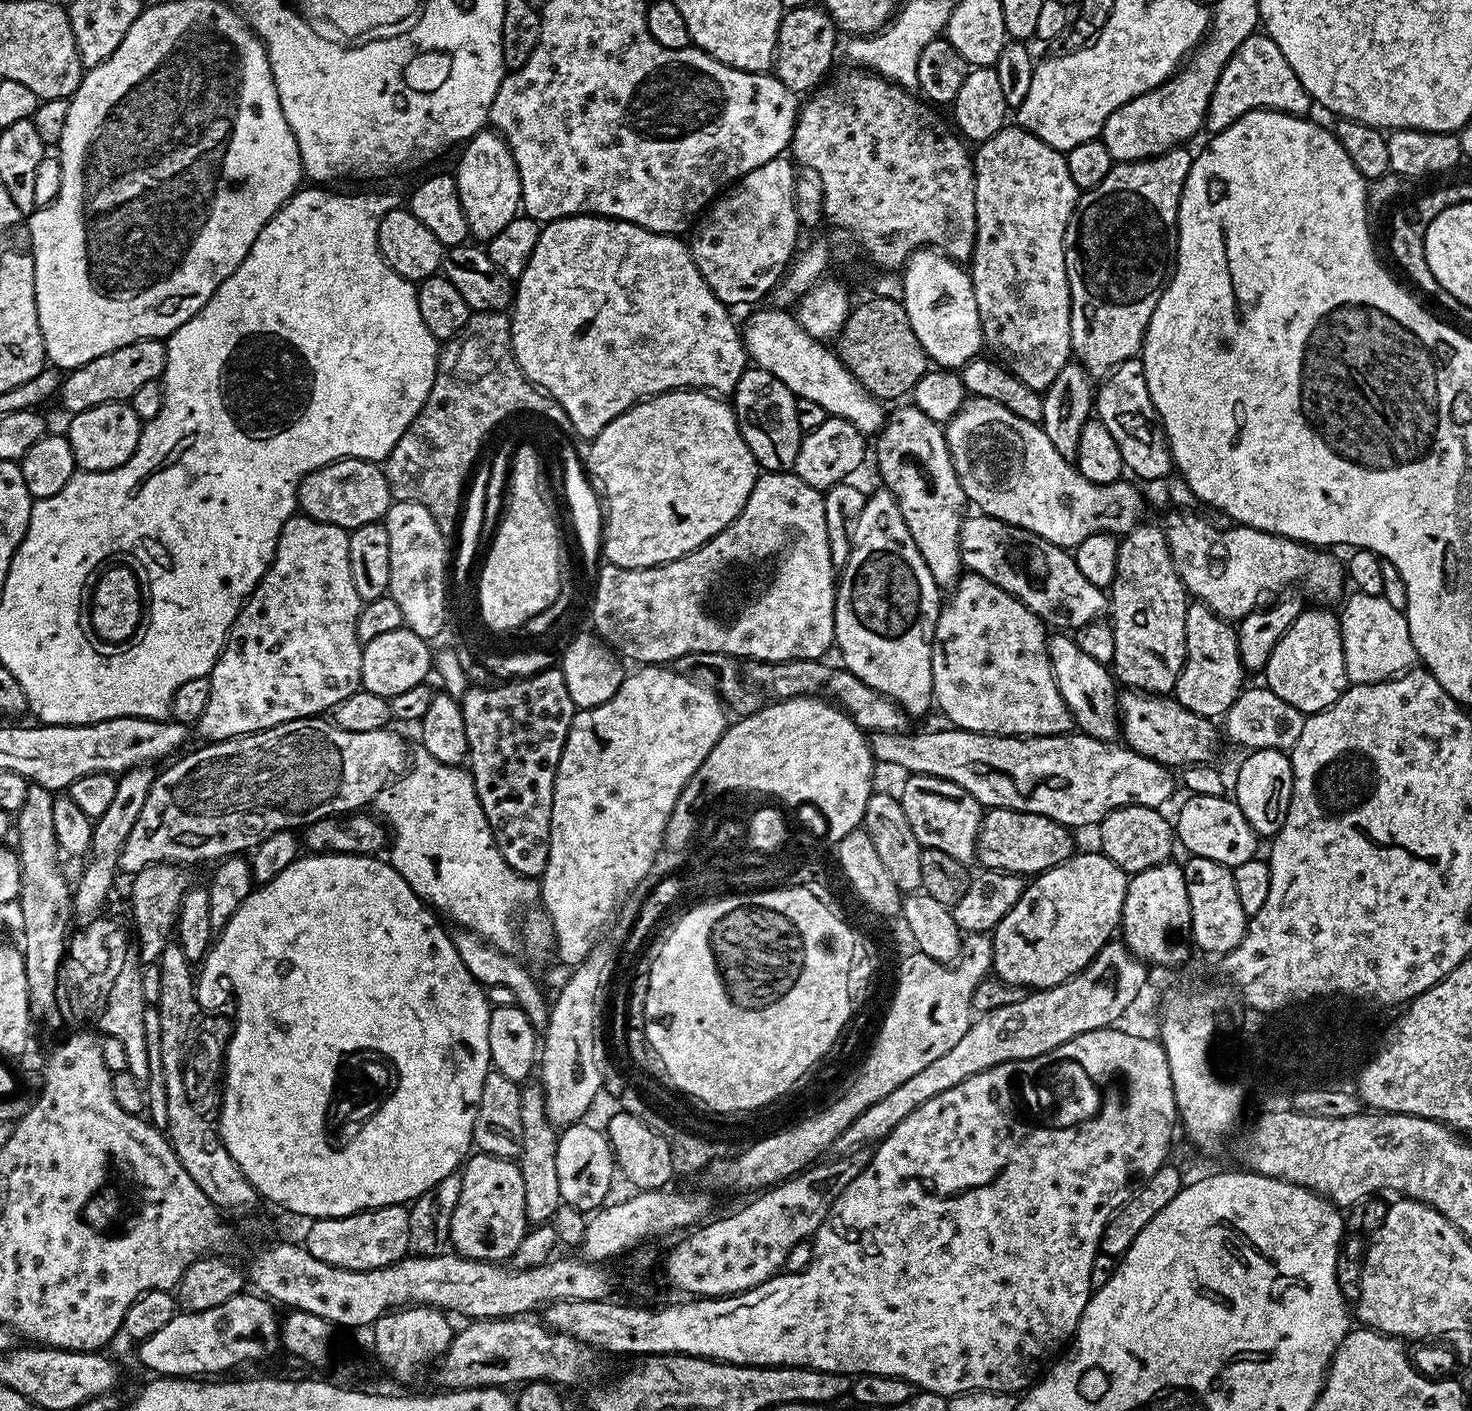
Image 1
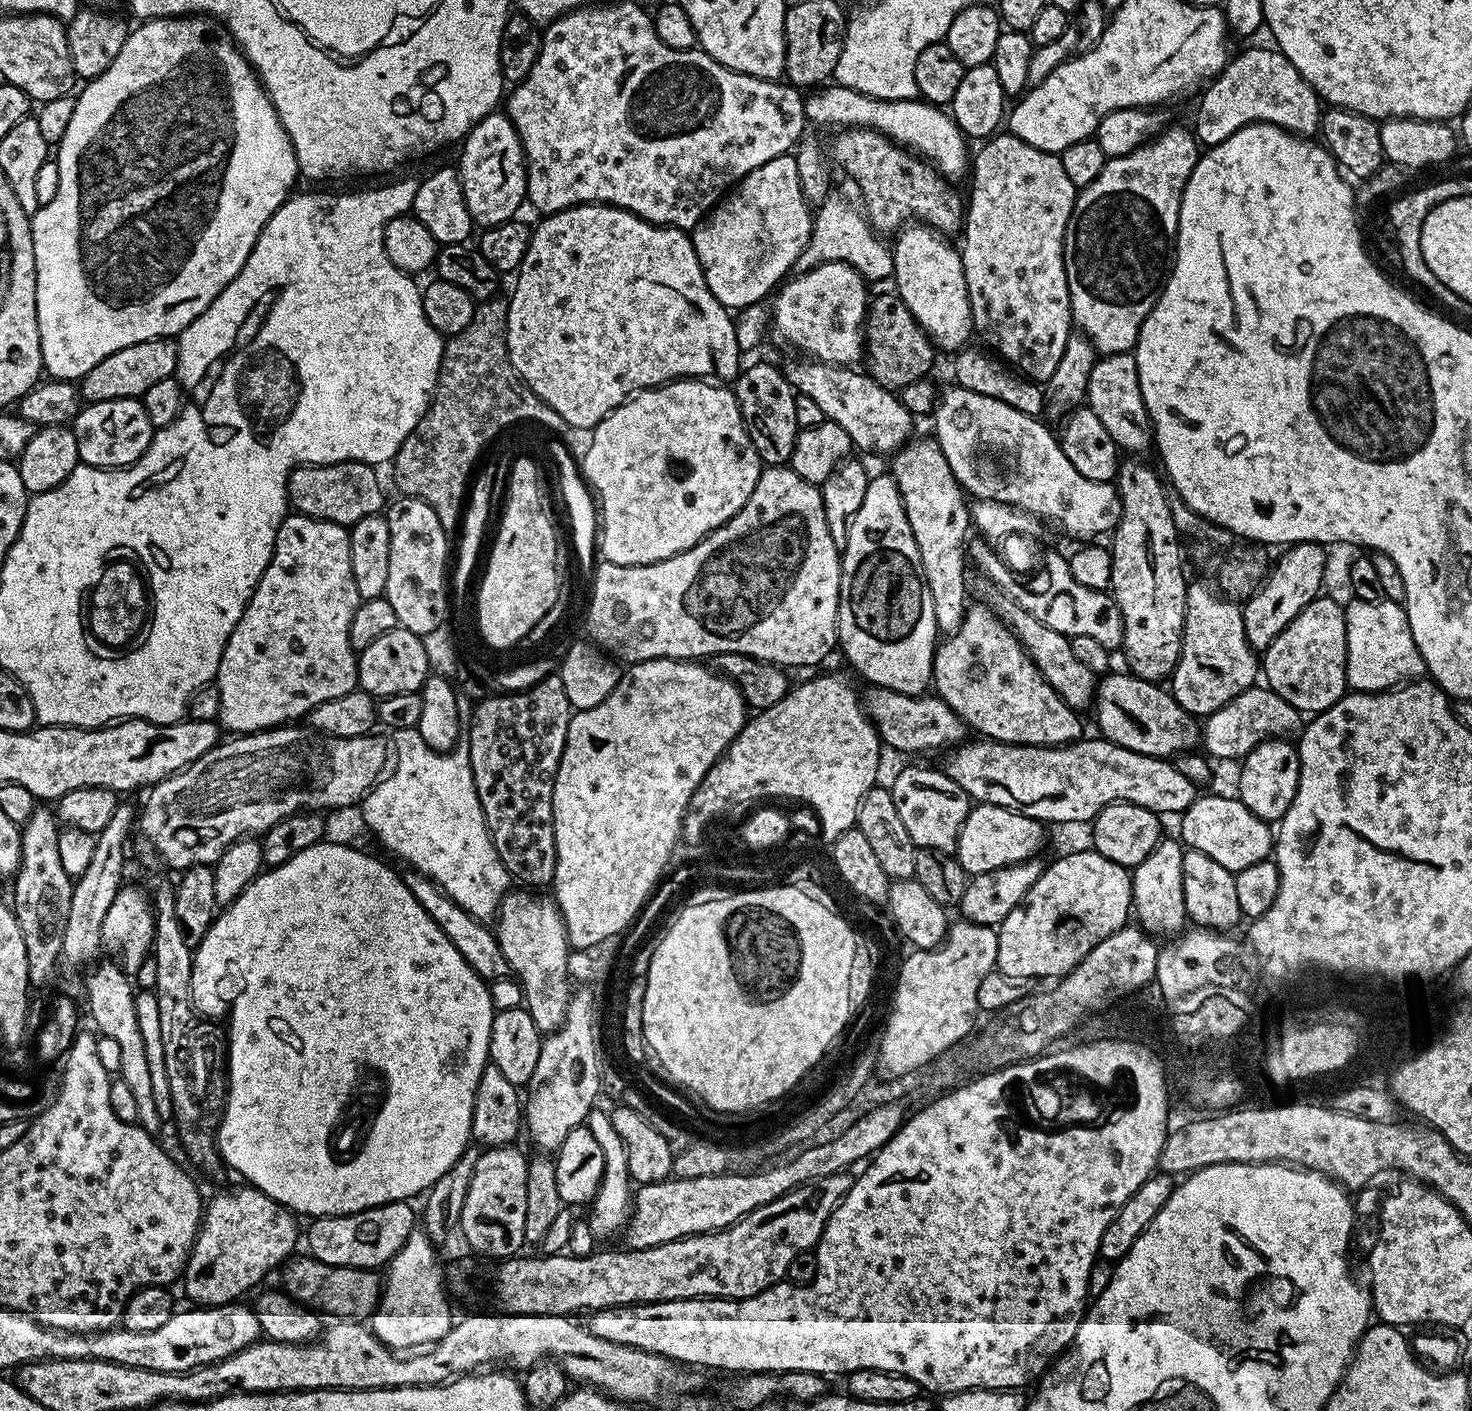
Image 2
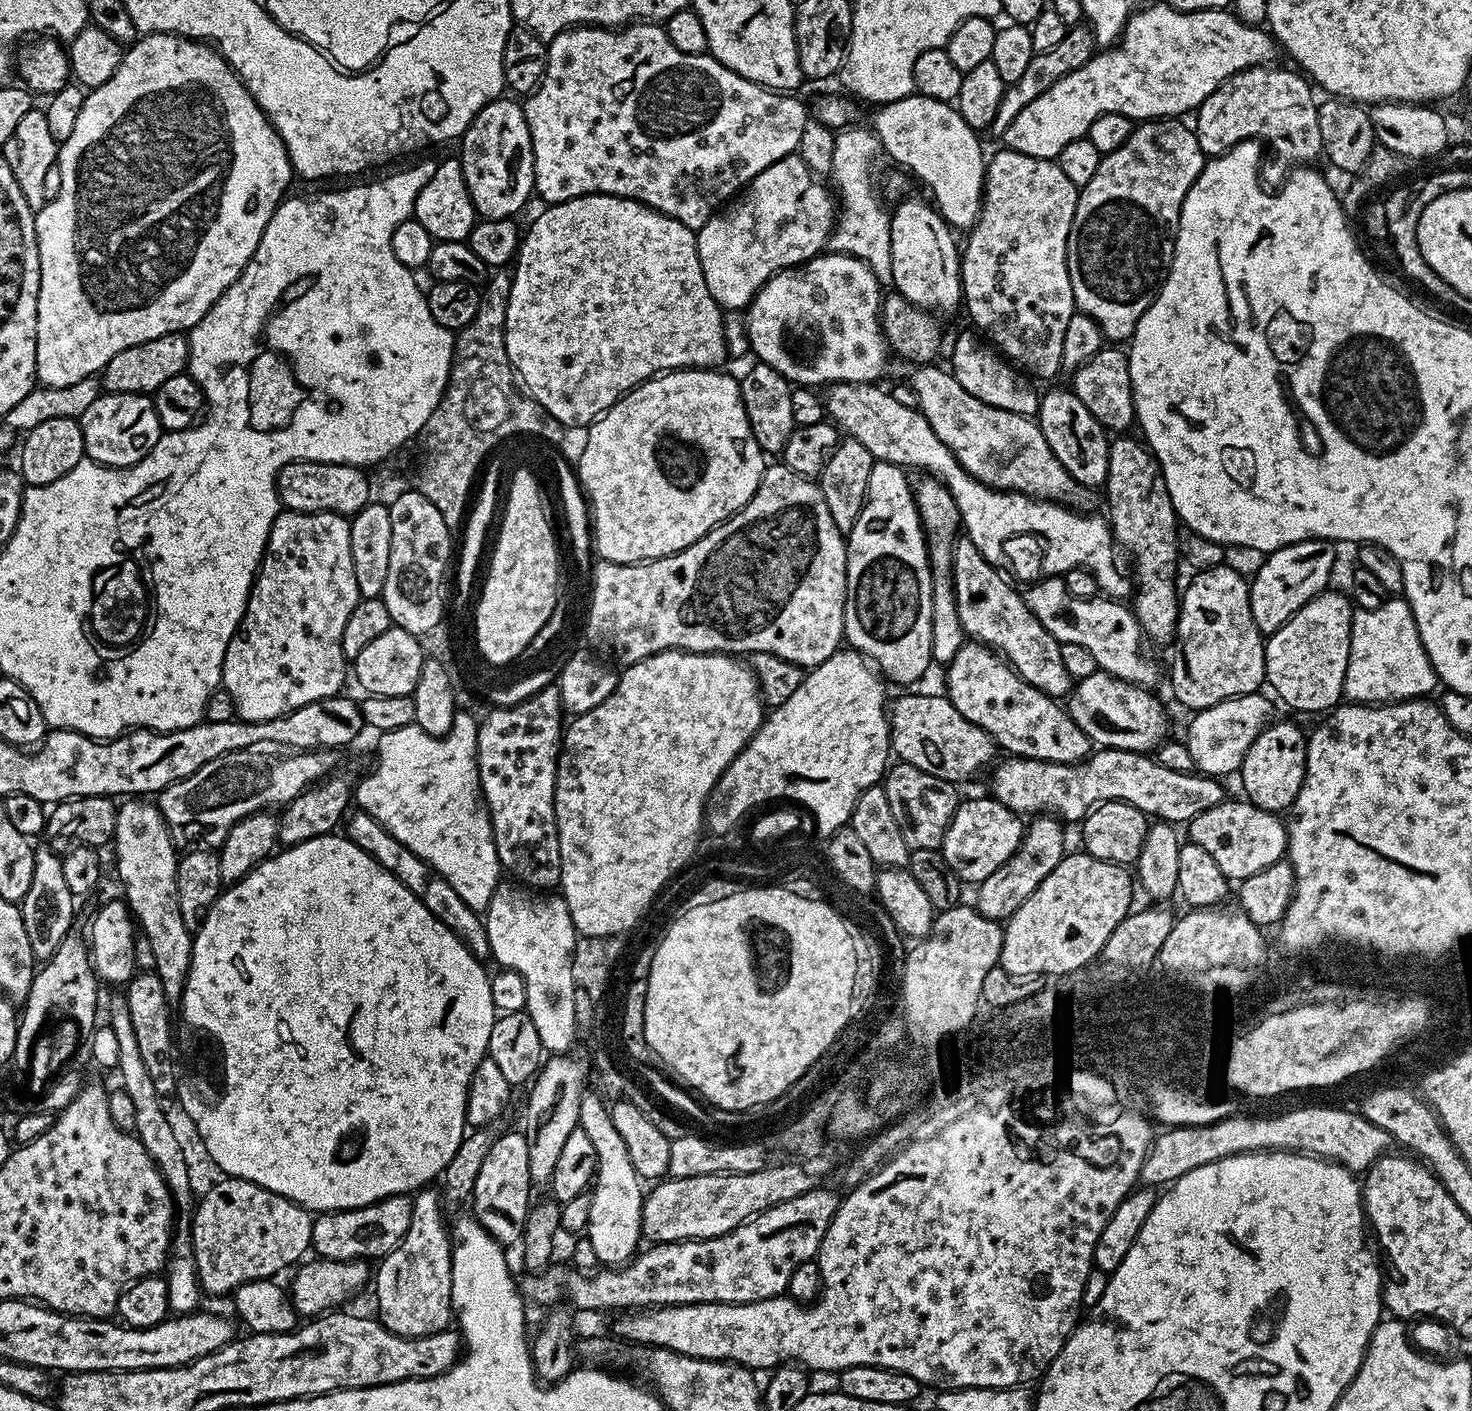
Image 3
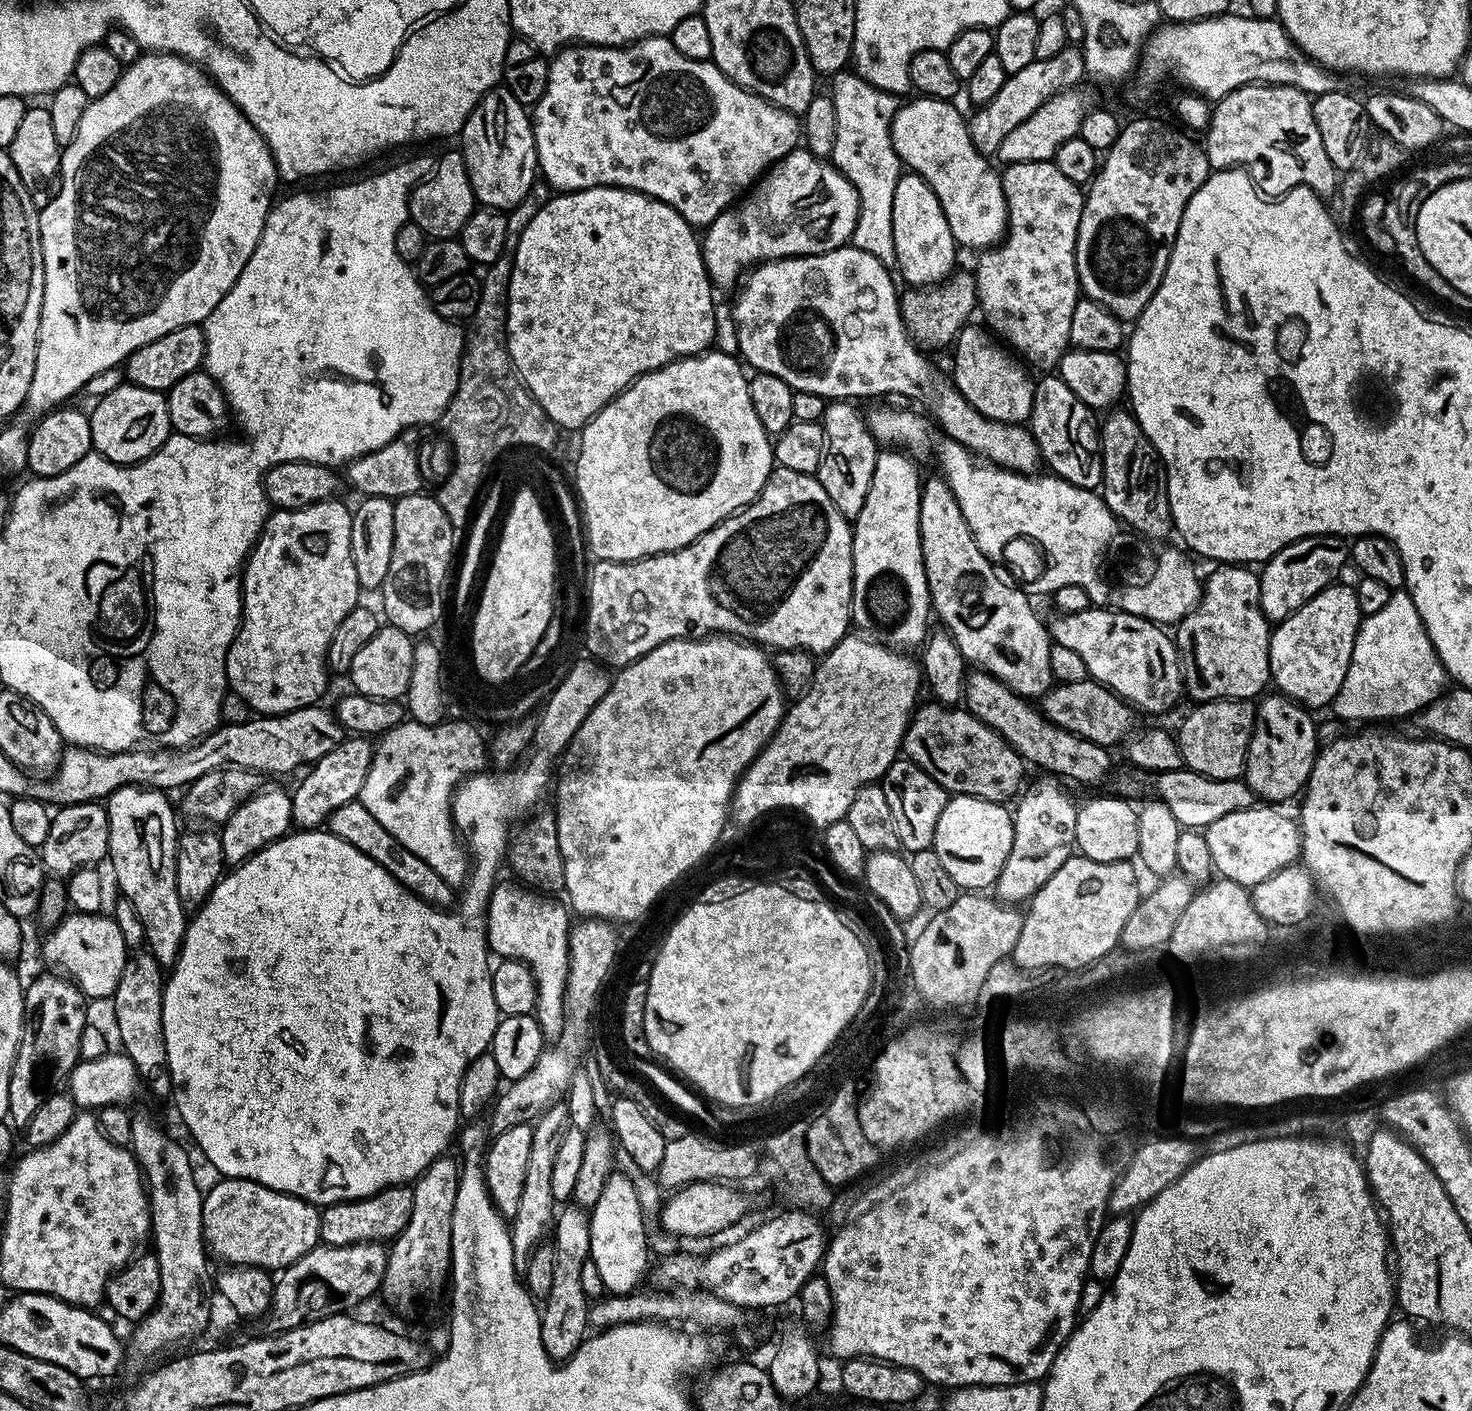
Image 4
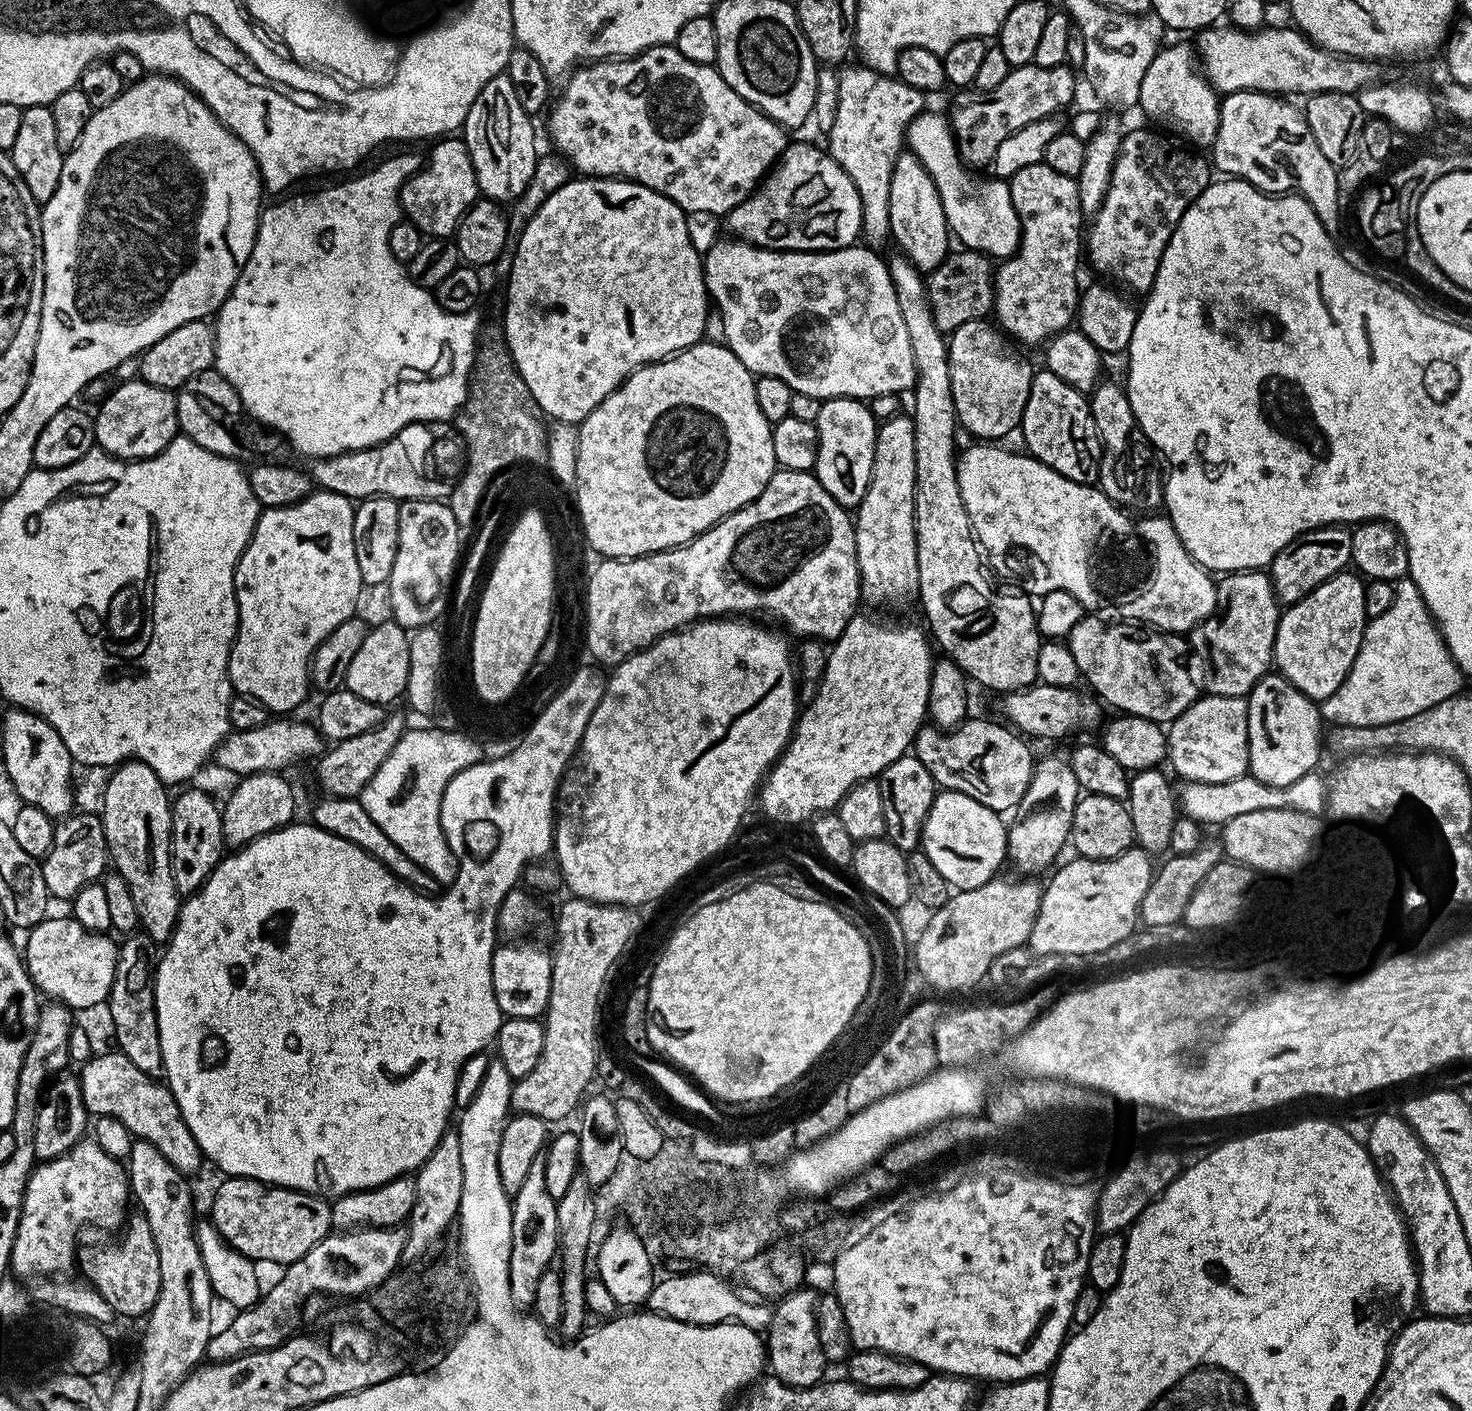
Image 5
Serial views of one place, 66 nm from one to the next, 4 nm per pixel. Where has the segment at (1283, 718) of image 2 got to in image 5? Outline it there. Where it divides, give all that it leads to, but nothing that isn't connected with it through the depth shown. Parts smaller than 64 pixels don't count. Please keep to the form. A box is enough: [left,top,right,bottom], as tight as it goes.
[1167,695,1249,782]

